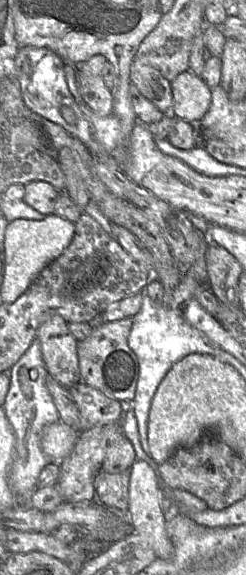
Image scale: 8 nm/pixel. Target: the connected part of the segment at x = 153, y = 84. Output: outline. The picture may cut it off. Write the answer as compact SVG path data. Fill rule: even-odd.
M134 58L130 67L131 84L166 115L172 114L173 94L171 83L155 67Z

